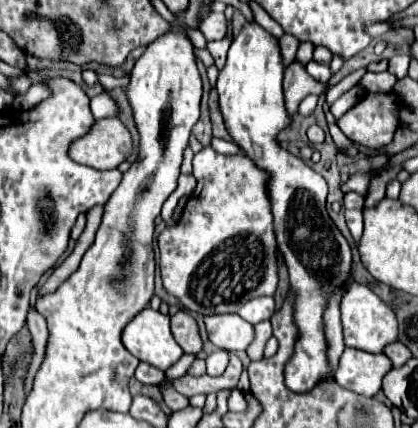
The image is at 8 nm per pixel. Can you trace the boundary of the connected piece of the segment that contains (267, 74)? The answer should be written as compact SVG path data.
M245 22L237 38L233 40L227 64L219 72L217 92L219 106L225 118L225 126L231 138L243 148L243 152L269 172L269 196L275 218L275 234L279 250L287 262L291 290L297 292L295 322L301 328L299 342L295 344L295 356L285 368L285 384L293 392L307 392L321 378L329 376L325 336L323 336L323 308L327 294L351 276L351 248L343 234L337 230L325 210L327 182L301 158L283 150L275 136L289 124L289 114L283 106L283 54L279 40L261 28L257 22Z

